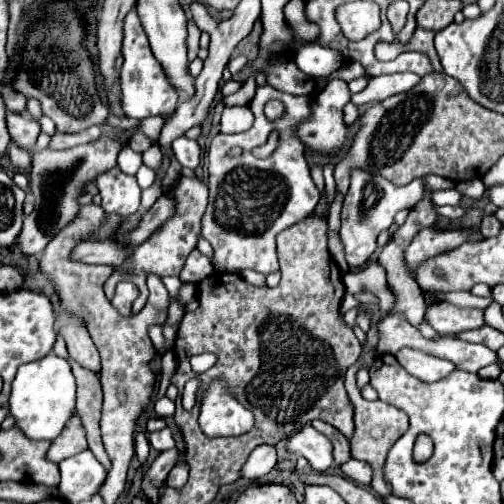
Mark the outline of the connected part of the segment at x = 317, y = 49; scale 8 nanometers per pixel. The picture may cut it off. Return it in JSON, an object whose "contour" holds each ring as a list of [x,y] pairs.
{"contour":[[[303,45],[295,55],[295,63],[309,77],[319,79],[319,77],[327,77],[329,73],[339,69],[343,61],[337,51],[325,49],[321,45]]]}

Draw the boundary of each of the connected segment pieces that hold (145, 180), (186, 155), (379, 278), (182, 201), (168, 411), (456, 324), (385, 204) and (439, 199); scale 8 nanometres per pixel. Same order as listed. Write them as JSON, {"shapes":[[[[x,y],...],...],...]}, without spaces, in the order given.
{"shapes":[[[[139,167],[139,171],[137,171],[137,181],[139,181],[139,185],[143,187],[143,189],[147,189],[153,181],[155,181],[155,171],[151,171],[151,167]]],[[[179,137],[173,141],[171,145],[173,149],[173,155],[175,159],[183,165],[183,167],[189,167],[189,169],[195,169],[199,165],[199,157],[201,157],[201,149],[197,145],[197,141],[191,141],[191,139],[185,139],[185,137]]],[[[371,263],[359,271],[347,271],[343,275],[343,283],[345,283],[347,293],[352,295],[363,291],[373,293],[375,297],[379,297],[381,311],[385,311],[385,313],[391,311],[393,295],[385,281],[385,269],[381,269],[379,263]]],[[[181,177],[165,195],[171,195],[175,199],[175,215],[171,219],[167,219],[167,223],[163,227],[159,227],[159,231],[155,231],[145,243],[137,245],[133,249],[133,253],[127,257],[127,261],[123,265],[115,267],[115,271],[111,273],[111,277],[103,285],[107,299],[113,299],[115,285],[119,281],[133,281],[139,289],[139,297],[133,301],[133,313],[139,313],[147,303],[149,296],[148,287],[145,285],[147,275],[151,275],[151,273],[155,273],[159,277],[179,275],[187,255],[195,249],[197,237],[201,233],[201,215],[207,207],[207,185],[197,177],[193,177],[193,179]]],[[[161,397],[161,399],[155,403],[155,413],[157,413],[157,417],[167,419],[167,417],[171,417],[171,415],[175,413],[175,403],[173,403],[171,399],[167,399],[167,397]]],[[[447,301],[434,303],[427,308],[425,318],[439,335],[459,333],[465,329],[479,329],[485,325],[483,309],[455,307]]],[[[351,169],[351,185],[343,201],[341,211],[341,243],[345,251],[345,261],[351,269],[357,269],[365,265],[365,261],[373,255],[377,247],[377,235],[383,229],[389,229],[393,223],[393,217],[399,209],[411,209],[425,197],[425,183],[423,179],[415,179],[403,187],[393,185],[391,181],[383,179],[381,175],[371,175],[363,169]]],[[[443,189],[443,191],[431,191],[431,203],[435,205],[461,205],[461,193],[453,189]]]]}

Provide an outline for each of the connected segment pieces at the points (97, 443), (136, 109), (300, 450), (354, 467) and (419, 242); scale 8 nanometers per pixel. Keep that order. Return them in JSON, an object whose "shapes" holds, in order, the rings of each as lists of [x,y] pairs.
{"shapes":[[[[71,361],[73,375],[77,379],[77,413],[83,417],[83,427],[87,431],[89,449],[97,459],[109,469],[109,457],[101,443],[100,419],[103,404],[103,392],[99,377],[85,367],[79,367]]],[[[131,9],[123,23],[123,67],[121,67],[121,107],[127,117],[143,119],[151,115],[171,115],[177,107],[177,91],[169,85],[159,61],[153,57],[147,35],[141,29],[137,11]]],[[[305,425],[297,433],[285,439],[285,447],[289,453],[297,457],[305,457],[313,471],[323,473],[333,465],[333,455],[331,455],[331,441],[315,431],[311,425]]],[[[349,459],[349,461],[343,463],[339,469],[343,471],[345,477],[353,479],[353,481],[359,483],[359,485],[369,485],[369,483],[371,483],[371,467],[369,467],[367,463],[363,463],[363,461]]],[[[423,229],[419,231],[411,243],[405,249],[405,267],[407,273],[415,279],[417,269],[423,261],[437,257],[441,253],[453,251],[459,245],[467,241],[467,229],[449,229],[449,231],[439,231],[439,229]]]]}

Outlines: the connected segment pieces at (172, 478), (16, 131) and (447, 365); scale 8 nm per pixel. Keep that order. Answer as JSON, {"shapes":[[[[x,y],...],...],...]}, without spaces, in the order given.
{"shapes":[[[[179,461],[179,463],[171,469],[171,473],[169,473],[169,477],[167,477],[167,485],[171,485],[171,487],[183,487],[183,485],[187,483],[187,475],[189,475],[187,463]]],[[[7,113],[7,129],[11,139],[23,149],[31,149],[39,135],[39,123],[31,117],[23,117],[19,113]]],[[[403,347],[395,353],[397,361],[401,367],[405,367],[405,371],[413,377],[417,377],[423,383],[435,383],[443,377],[447,377],[455,365],[451,361],[439,359],[431,353],[425,353],[421,349],[411,349],[411,347]]]]}

